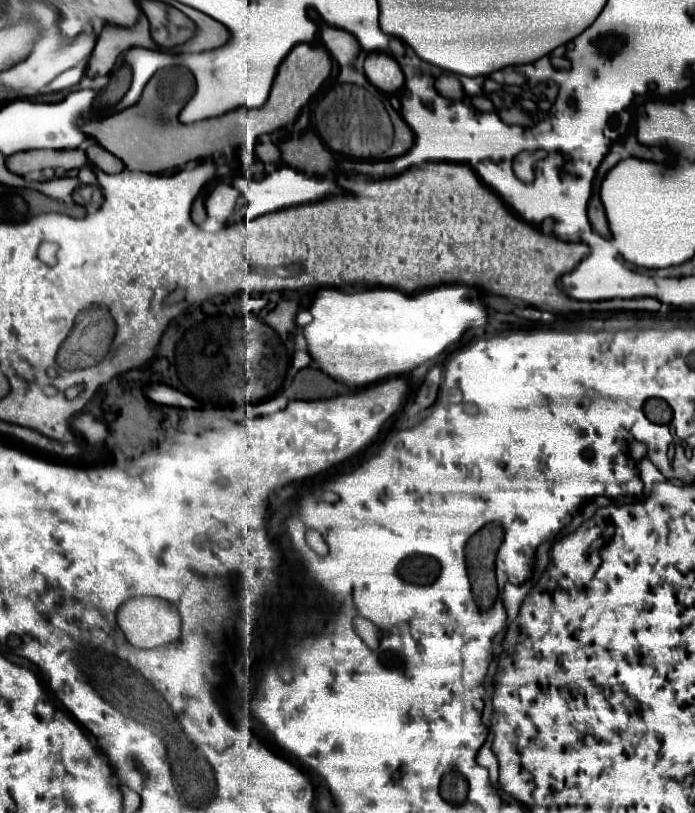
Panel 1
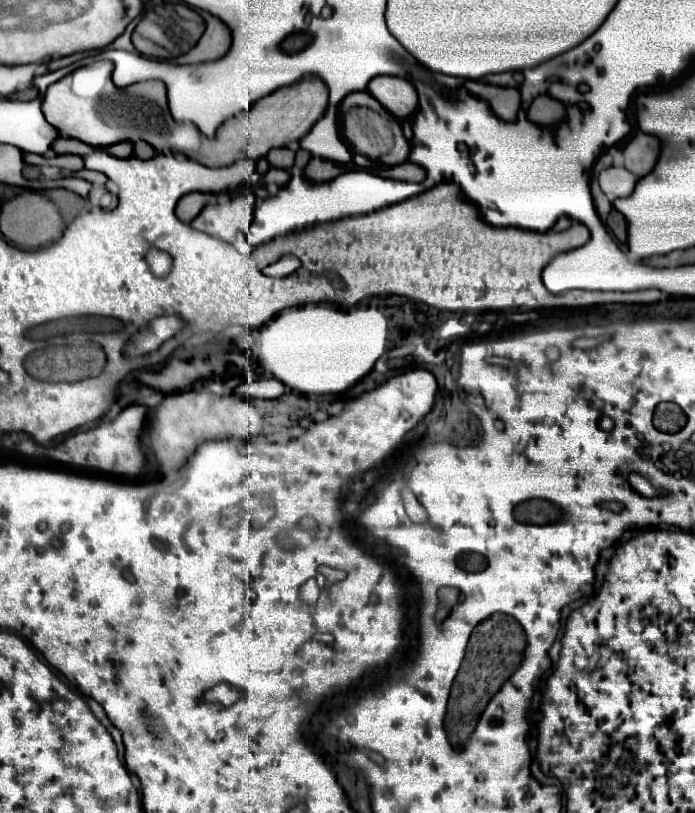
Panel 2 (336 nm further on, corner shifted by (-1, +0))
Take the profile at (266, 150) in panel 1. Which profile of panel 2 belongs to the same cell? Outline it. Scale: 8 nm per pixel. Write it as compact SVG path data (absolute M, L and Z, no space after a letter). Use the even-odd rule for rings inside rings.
M273 149L273 151L267 153L267 159L269 159L271 167L289 171L293 167L293 161L295 161L295 151L291 151L291 149Z

